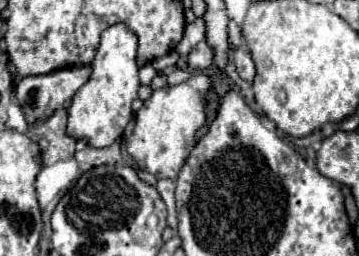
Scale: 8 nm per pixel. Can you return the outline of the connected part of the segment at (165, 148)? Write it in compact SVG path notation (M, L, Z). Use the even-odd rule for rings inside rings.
M203 74L191 76L177 86L165 86L151 94L137 112L135 130L125 140L127 154L157 178L177 178L189 152L195 146L193 134L205 124L205 92L209 92L209 78Z

